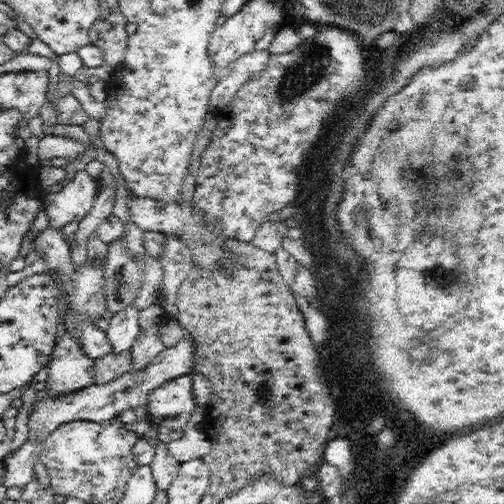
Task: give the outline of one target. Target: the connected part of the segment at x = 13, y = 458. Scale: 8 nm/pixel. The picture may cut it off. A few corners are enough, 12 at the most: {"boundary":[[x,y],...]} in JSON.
{"boundary":[[24,443],[3,460],[1,483],[24,490],[41,446]]}

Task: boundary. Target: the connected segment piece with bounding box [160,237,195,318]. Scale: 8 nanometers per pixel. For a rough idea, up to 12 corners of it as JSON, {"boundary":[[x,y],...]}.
{"boundary":[[168,237],[161,258],[165,318],[176,318],[174,300],[195,266],[190,249]]}

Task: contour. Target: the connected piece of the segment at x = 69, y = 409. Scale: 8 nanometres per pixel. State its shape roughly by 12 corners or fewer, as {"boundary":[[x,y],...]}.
{"boundary":[[184,336],[141,368],[54,399],[29,421],[44,441],[77,419],[105,422],[146,409],[160,386],[192,373]]}

